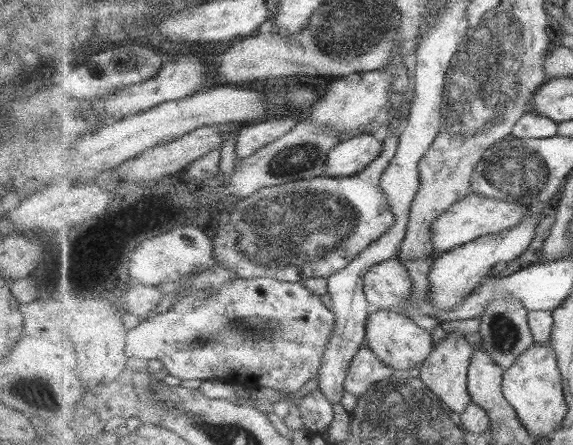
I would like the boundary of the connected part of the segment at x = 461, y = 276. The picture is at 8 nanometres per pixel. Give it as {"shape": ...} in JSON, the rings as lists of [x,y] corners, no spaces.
{"shape":[[[535,206],[526,209],[527,218],[523,224],[515,226],[501,233],[492,233],[491,235],[480,237],[458,248],[450,249],[437,256],[431,265],[428,273],[430,293],[434,297],[436,309],[456,309],[458,305],[465,301],[484,281],[491,275],[490,269],[499,263],[499,261],[513,261],[519,257],[527,247],[531,245],[535,237],[535,227],[541,221],[541,212]]]}

